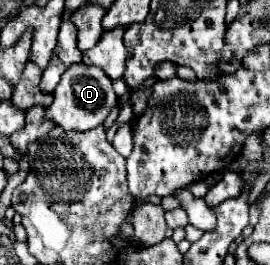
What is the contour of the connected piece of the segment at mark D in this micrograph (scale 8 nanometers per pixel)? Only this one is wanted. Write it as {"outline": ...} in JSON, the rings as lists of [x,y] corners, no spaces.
{"outline":[[[80,62],[80,64],[72,64],[62,74],[60,84],[54,90],[54,102],[46,108],[46,118],[54,120],[64,130],[84,132],[84,130],[92,130],[92,128],[100,126],[116,102],[118,102],[118,98],[112,88],[112,80],[104,74],[104,70],[86,66]]]}

